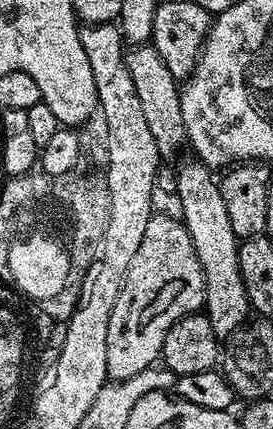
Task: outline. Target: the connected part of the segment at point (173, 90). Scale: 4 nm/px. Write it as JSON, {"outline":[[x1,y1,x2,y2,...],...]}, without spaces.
{"outline":[[151,43,129,47,126,52,126,66,130,70,130,78,134,78,134,90,138,90,150,134,154,134,154,146,158,146,161,161,168,162,179,154,180,147,185,147,188,138,188,131,182,122,178,82,170,74,170,66,162,62,162,54,158,54,158,50,154,50]]}

